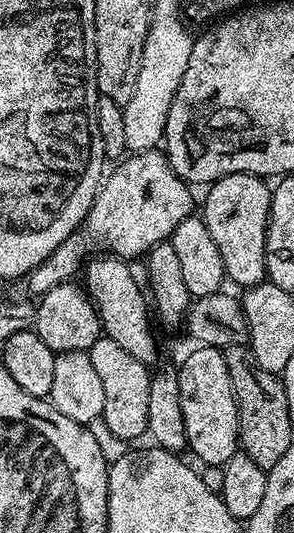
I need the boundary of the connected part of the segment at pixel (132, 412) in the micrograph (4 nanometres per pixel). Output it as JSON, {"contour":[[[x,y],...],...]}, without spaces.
{"contour":[[[101,335],[94,342],[94,346],[89,348],[88,357],[90,362],[94,362],[94,370],[98,373],[98,378],[102,378],[102,391],[106,397],[104,407],[104,421],[118,438],[129,442],[135,442],[141,435],[148,431],[148,395],[150,394],[150,382],[152,372],[149,365],[143,364],[138,358],[131,354],[126,354],[118,342],[114,342],[110,337]]]}

